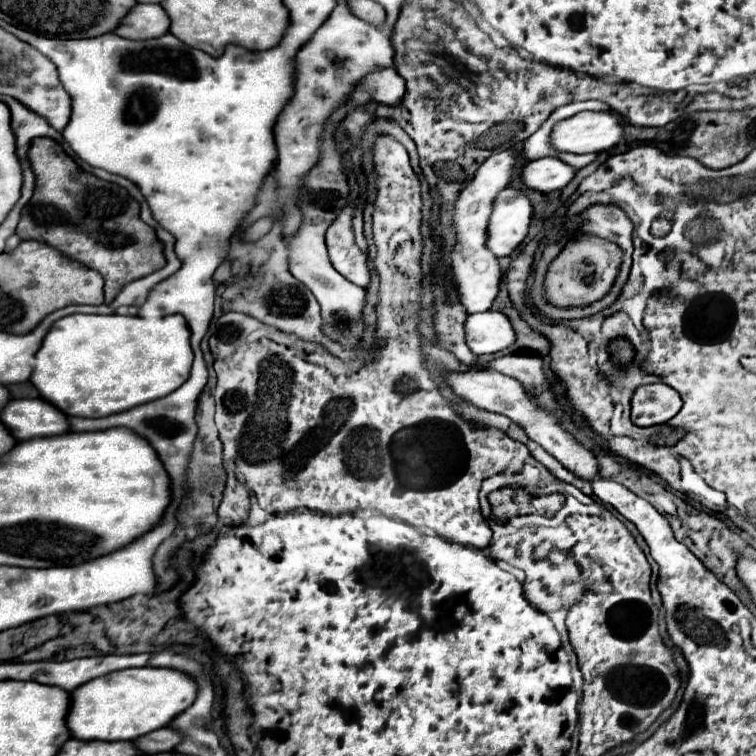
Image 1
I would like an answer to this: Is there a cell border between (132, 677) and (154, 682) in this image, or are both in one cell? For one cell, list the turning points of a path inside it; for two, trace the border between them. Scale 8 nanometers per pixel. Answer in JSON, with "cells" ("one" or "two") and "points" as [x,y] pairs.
{"cells":"one","points":[[144,675]]}

